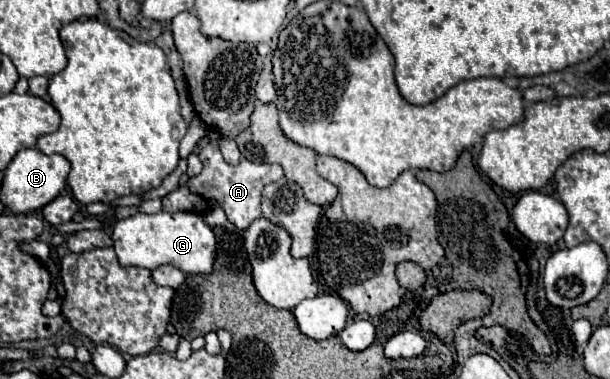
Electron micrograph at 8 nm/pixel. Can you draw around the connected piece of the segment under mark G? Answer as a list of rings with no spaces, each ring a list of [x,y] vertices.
[[[157,212],[135,214],[119,220],[113,228],[113,248],[121,266],[141,266],[155,270],[157,266],[171,264],[187,274],[209,274],[215,260],[215,234],[199,214],[191,212]]]

